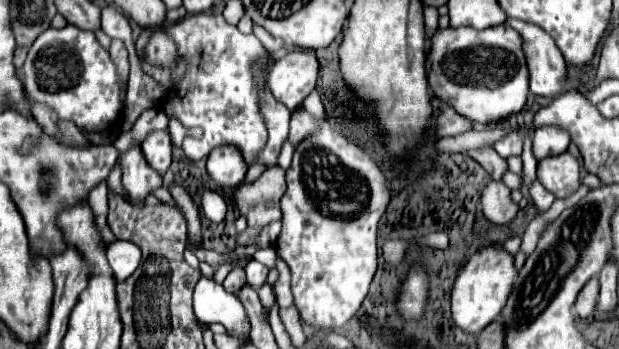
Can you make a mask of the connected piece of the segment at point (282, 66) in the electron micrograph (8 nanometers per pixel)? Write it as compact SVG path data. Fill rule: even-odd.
M294 50L278 58L268 74L272 96L288 110L294 110L310 94L318 80L318 60L312 52Z

